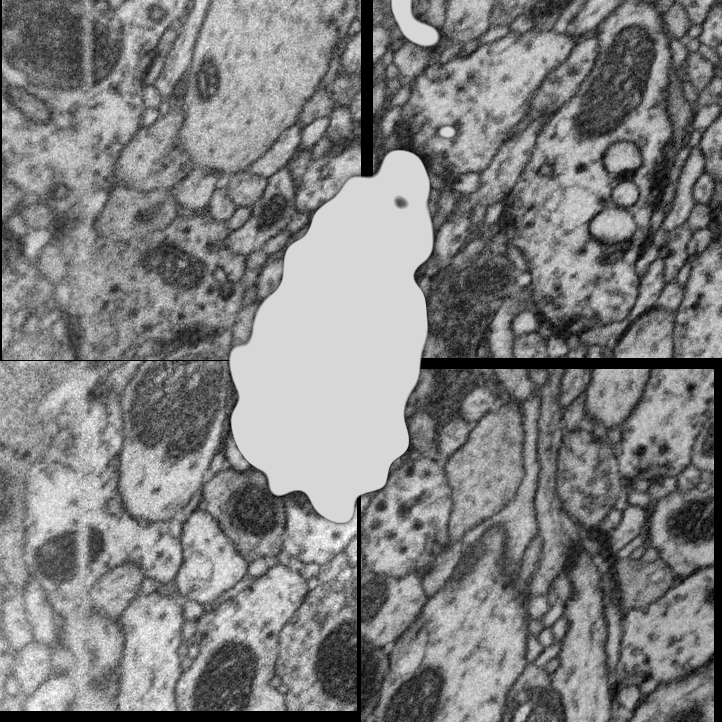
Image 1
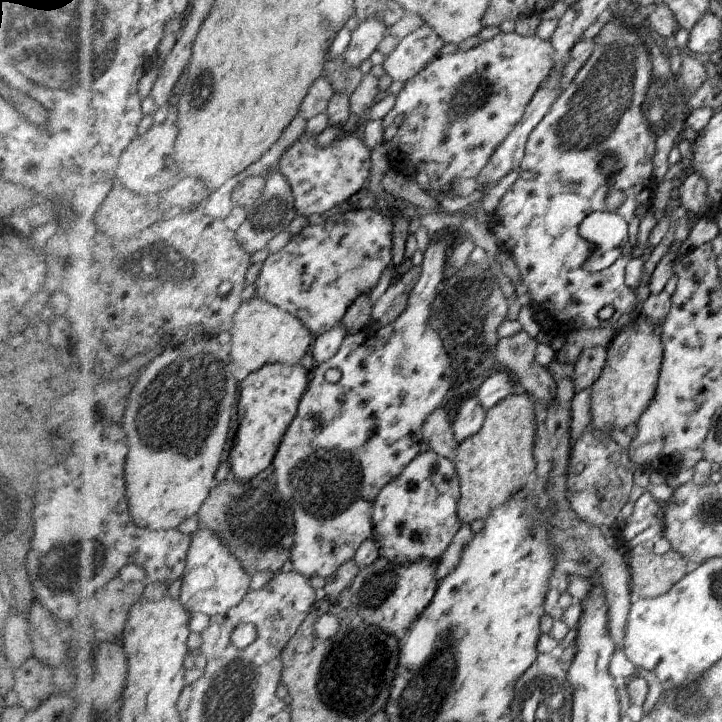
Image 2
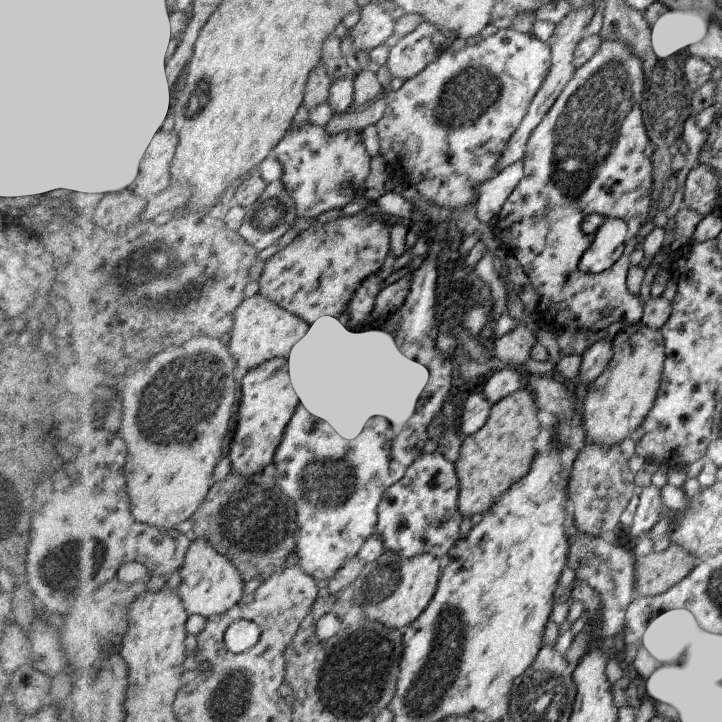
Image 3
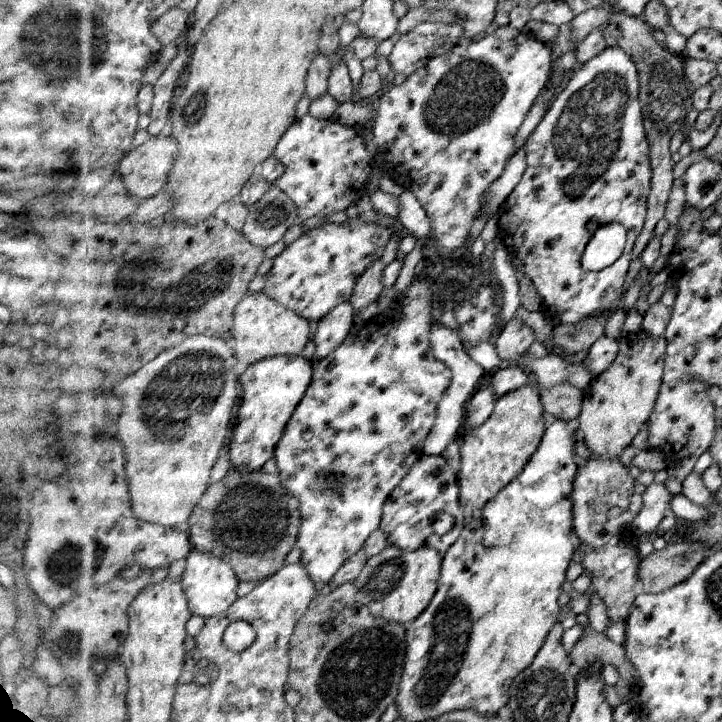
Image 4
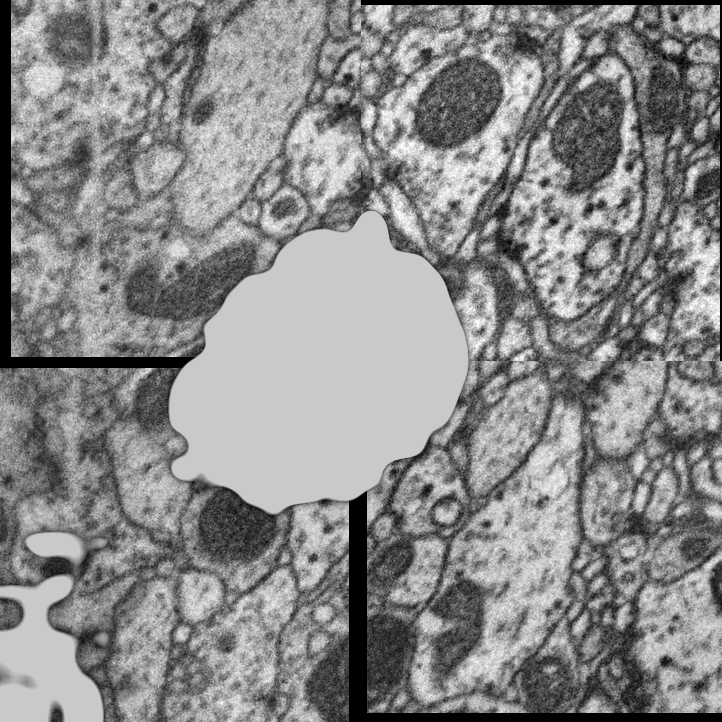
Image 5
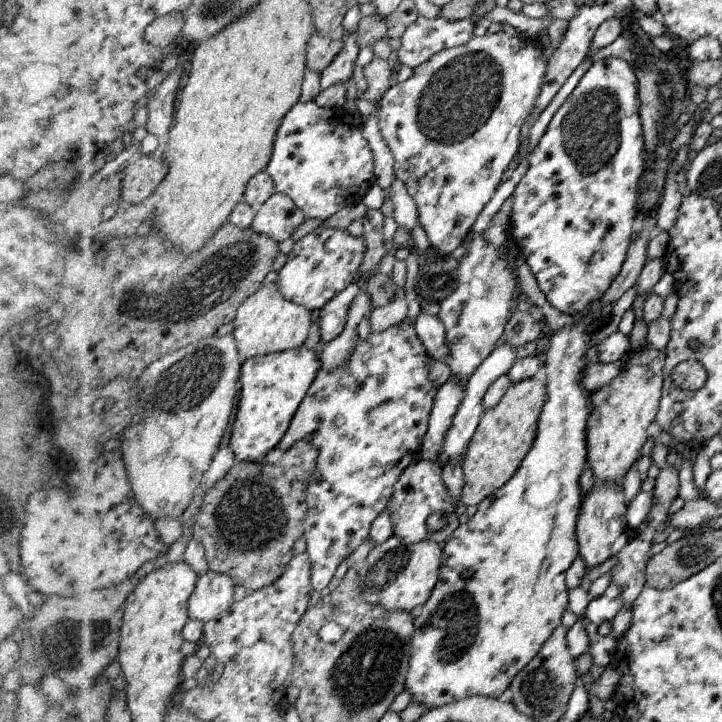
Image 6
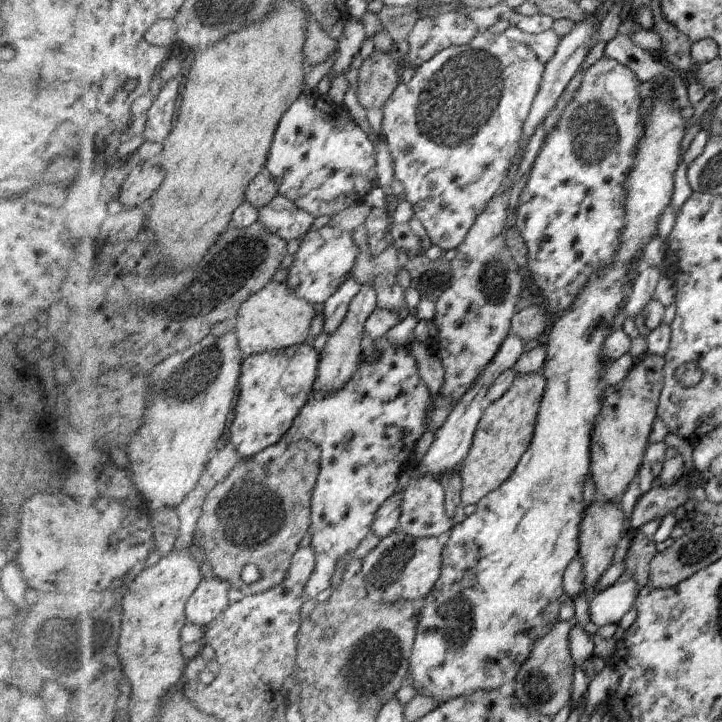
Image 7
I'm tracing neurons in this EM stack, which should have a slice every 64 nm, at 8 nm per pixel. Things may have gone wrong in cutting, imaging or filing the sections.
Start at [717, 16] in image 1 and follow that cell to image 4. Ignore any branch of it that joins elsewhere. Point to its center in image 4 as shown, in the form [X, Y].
[709, 45]

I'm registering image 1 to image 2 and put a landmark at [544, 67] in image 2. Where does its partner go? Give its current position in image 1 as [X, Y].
[556, 63]

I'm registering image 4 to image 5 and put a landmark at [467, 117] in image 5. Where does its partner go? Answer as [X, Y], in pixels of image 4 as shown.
[470, 113]

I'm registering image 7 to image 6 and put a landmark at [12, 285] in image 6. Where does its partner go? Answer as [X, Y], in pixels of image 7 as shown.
[12, 285]

